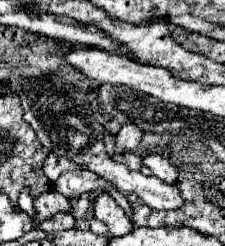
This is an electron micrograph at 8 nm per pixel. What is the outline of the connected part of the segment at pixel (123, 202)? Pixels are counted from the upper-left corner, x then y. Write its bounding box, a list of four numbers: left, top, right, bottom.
[54,170,132,216]

